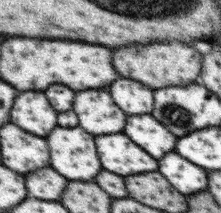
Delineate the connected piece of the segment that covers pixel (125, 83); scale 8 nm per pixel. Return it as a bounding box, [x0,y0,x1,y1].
[109,78,153,114]

